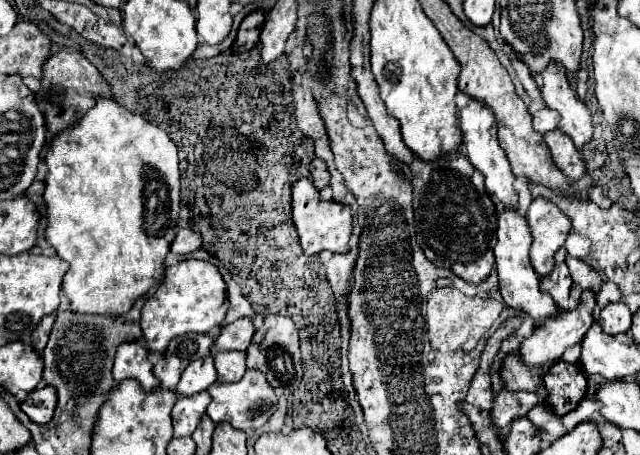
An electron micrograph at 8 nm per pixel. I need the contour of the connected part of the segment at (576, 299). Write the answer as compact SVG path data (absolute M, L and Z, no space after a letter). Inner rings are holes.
M566 257L566 265L568 265L570 277L574 281L572 283L572 293L570 293L570 309L576 309L576 305L580 305L580 301L582 301L582 291L590 289L598 295L600 285L602 285L602 277L596 269L586 265L582 259Z

